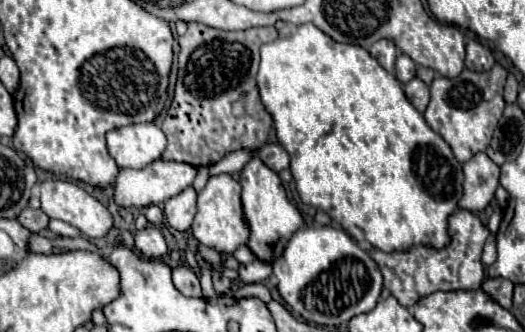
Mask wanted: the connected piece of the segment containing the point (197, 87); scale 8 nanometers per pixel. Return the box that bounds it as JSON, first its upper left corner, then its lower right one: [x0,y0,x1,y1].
[161,22,277,168]

